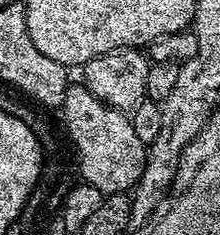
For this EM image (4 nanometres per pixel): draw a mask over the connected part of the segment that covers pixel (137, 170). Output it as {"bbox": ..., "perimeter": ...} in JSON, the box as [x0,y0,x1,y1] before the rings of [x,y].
{"bbox":[60,82,147,195],"perimeter":[[[80,82],[69,85],[60,114],[74,146],[77,173],[83,183],[94,186],[104,195],[131,191],[140,180],[147,160],[147,145],[137,137],[131,117],[121,109],[104,104]]]}

